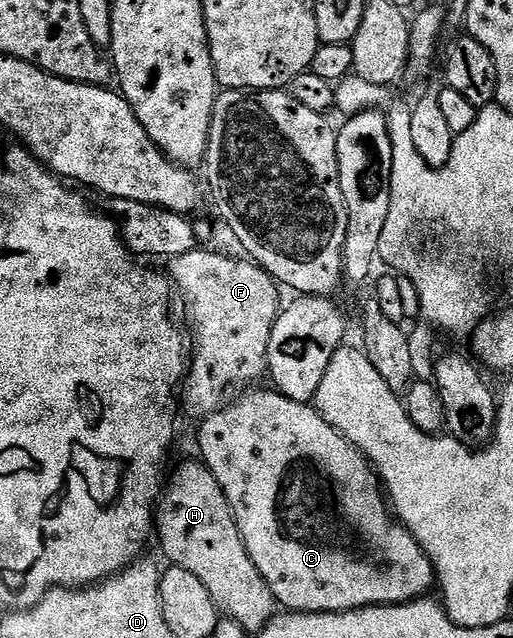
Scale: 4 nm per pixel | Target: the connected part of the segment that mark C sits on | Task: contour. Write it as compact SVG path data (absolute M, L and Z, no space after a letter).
M252 388L247 392L241 393L239 396L232 399L228 405L223 406L217 414L211 414L210 417L203 419L199 423L200 426L200 454L205 466L208 467L209 472L214 476L214 480L218 480L218 484L222 488L222 492L226 492L226 500L230 504L232 514L236 517L238 524L238 532L242 536L242 540L246 544L246 552L250 556L250 560L254 560L254 568L258 568L258 572L262 572L262 576L266 580L266 584L270 588L270 592L276 597L277 603L285 611L294 614L333 614L334 612L346 612L347 610L360 610L364 606L396 606L399 602L413 602L415 598L425 597L429 593L428 590L433 585L437 585L438 579L436 577L436 569L432 567L432 560L428 553L424 551L418 544L418 540L414 540L414 536L404 527L403 522L399 521L390 509L389 499L386 497L385 491L382 489L382 483L368 457L358 449L354 444L350 444L350 440L346 440L346 436L342 436L342 432L338 432L330 424L326 424L323 416L317 412L315 405L306 402L295 402L286 396L282 396L275 389L267 388L268 390L256 390L260 388Z

